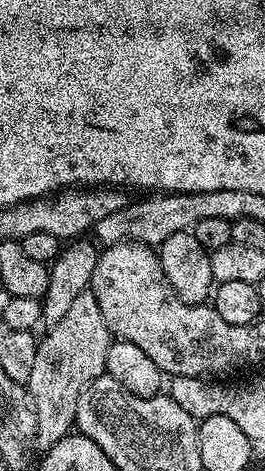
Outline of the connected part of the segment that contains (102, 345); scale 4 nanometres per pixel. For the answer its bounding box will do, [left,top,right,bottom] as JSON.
[24,291,112,450]

